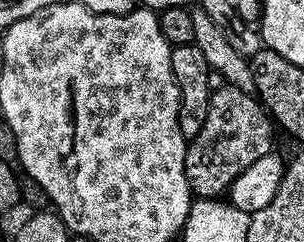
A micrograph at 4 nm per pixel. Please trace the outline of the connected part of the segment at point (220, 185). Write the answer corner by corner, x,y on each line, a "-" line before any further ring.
218,86
211,97
211,105
207,109
207,121
203,121
203,129
199,129
197,136
188,140
185,148
185,172
190,192
197,199
217,199
224,196
235,181
235,177
239,177
239,173
243,173
247,165
255,165
259,157
274,150
273,131
275,132
275,124
256,94
238,87

